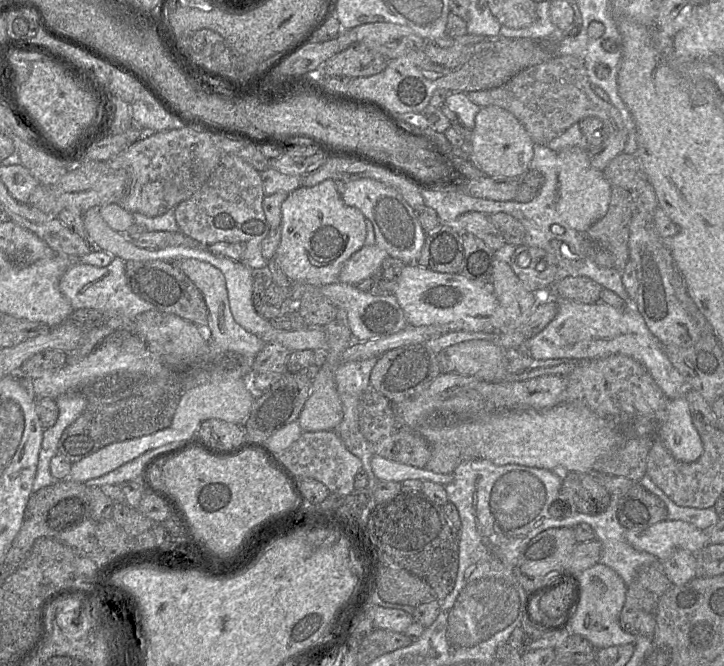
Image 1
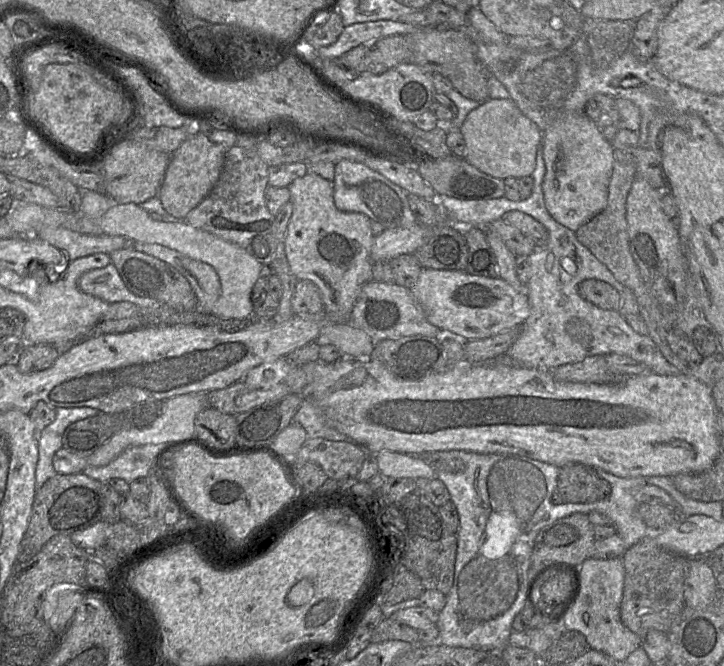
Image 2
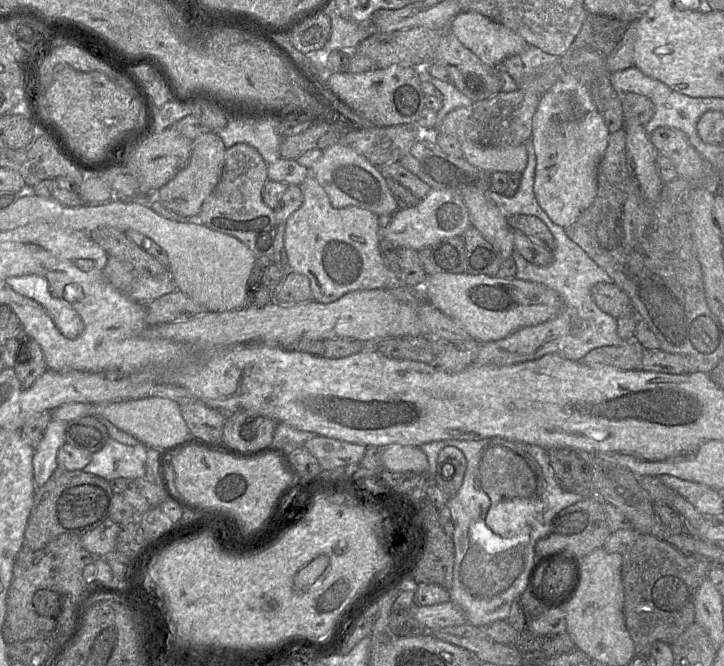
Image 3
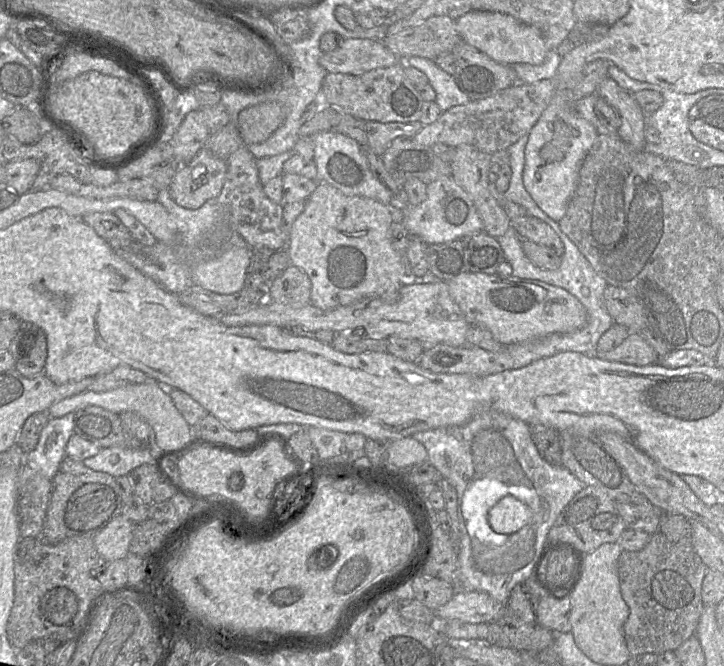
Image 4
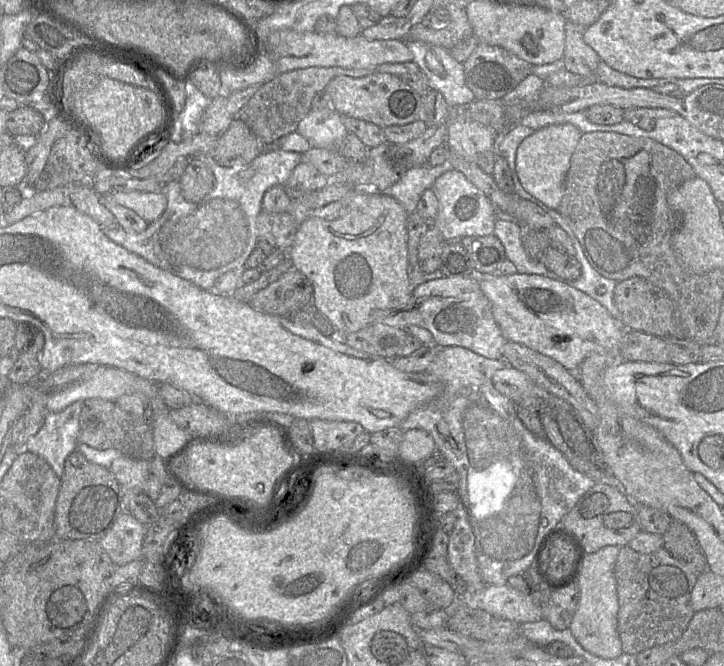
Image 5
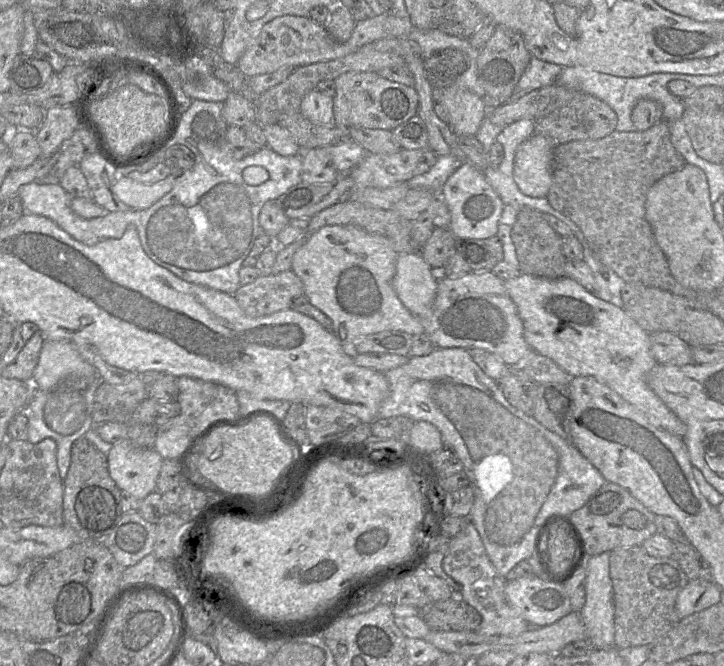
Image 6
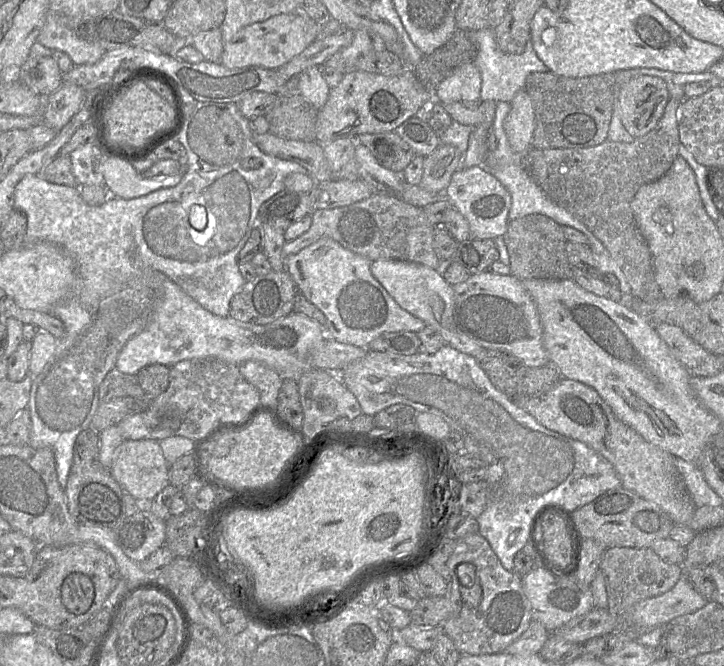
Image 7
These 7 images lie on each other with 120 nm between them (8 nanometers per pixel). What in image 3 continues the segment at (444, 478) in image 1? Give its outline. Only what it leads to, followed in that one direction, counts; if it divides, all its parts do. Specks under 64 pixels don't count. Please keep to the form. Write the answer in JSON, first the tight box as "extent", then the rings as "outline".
{"extent":[383,444,429,472],"outline":[[[390,444],[383,453],[384,468],[392,472],[428,471],[429,462],[426,454],[418,446]]]}

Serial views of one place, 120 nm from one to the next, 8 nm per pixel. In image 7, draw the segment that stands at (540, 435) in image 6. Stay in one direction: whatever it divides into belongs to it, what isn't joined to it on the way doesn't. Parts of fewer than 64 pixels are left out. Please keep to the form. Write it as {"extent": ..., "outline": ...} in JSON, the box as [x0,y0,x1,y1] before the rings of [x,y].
{"extent":[334,345,622,571],"outline":[[[449,345],[443,346],[434,354],[417,352],[412,355],[401,355],[368,350],[367,354],[363,358],[350,363],[342,371],[334,373],[337,373],[338,377],[343,381],[345,386],[354,394],[361,407],[362,413],[364,414],[375,415],[380,410],[391,405],[405,404],[412,406],[417,412],[429,412],[440,416],[450,425],[452,430],[461,433],[464,439],[465,451],[470,454],[477,455],[485,463],[485,467],[487,469],[487,479],[483,481],[487,481],[488,483],[494,485],[493,500],[487,505],[483,513],[476,518],[479,524],[478,533],[489,542],[501,564],[508,571],[513,571],[514,557],[516,553],[520,551],[527,542],[529,542],[532,523],[542,507],[546,505],[558,505],[567,510],[575,511],[576,509],[594,501],[605,492],[617,487],[622,487],[621,479],[616,470],[603,455],[579,440],[559,434],[541,425],[530,413],[518,407],[508,395],[500,391],[491,383],[487,374],[483,368],[480,367],[479,362],[474,357],[459,352]]]}

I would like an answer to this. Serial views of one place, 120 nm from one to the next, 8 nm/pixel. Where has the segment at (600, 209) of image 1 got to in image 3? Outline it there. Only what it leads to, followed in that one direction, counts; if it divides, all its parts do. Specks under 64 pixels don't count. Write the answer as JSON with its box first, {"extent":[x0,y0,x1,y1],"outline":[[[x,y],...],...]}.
{"extent":[532,72,609,226],"outline":[[[564,72],[540,98],[532,121],[536,155],[533,188],[540,207],[556,225],[570,226],[593,203],[598,165],[609,134],[589,91],[572,74]]]}

